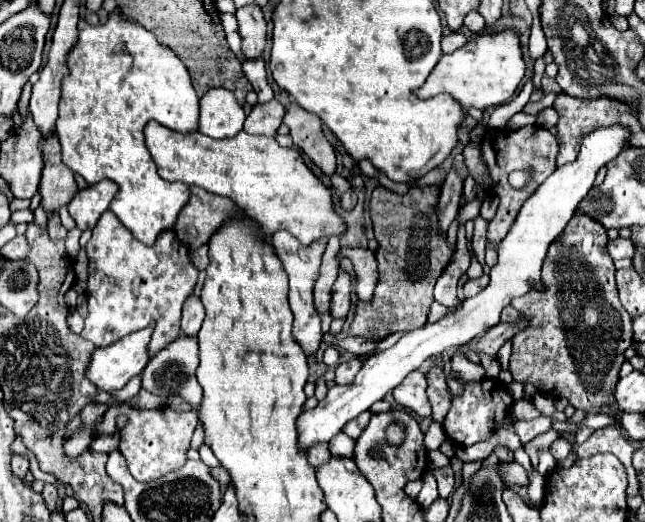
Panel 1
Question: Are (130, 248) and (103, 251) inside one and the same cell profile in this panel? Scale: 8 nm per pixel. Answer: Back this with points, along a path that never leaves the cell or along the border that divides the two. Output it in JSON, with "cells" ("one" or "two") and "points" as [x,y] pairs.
{"cells":"one","points":[[103,246]]}

